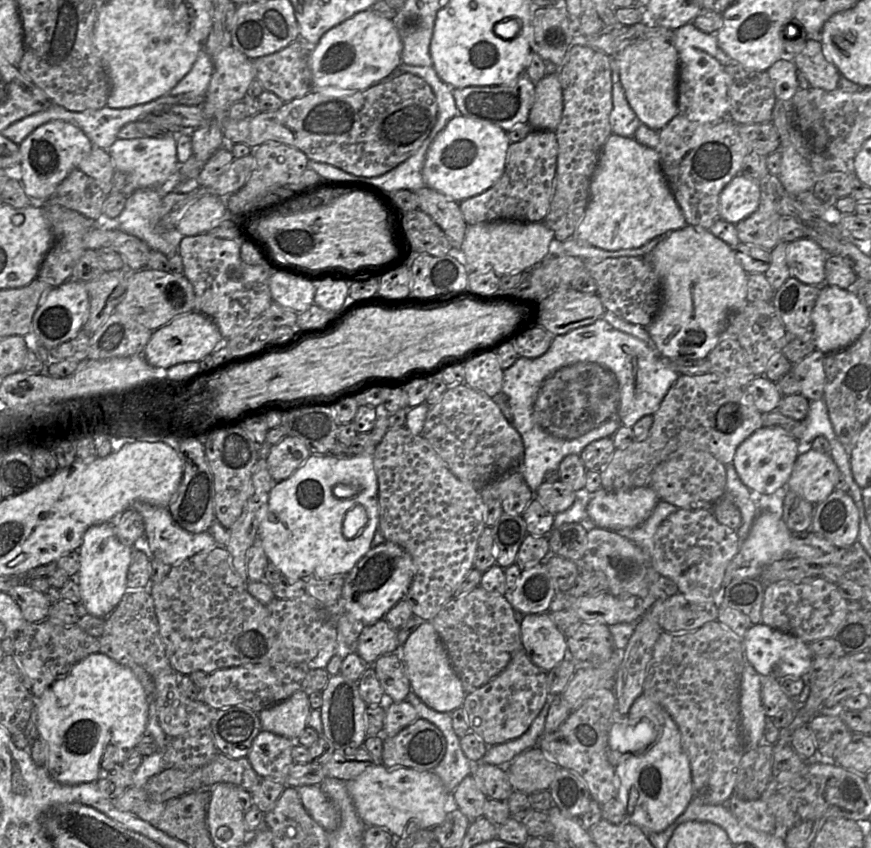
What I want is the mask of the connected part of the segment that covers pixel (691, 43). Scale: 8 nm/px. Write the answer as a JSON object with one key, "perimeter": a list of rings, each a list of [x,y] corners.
{"perimeter":[[[692,22],[674,30],[672,41],[678,51],[685,48],[697,48],[716,58],[724,67],[737,63],[719,46],[716,34],[699,30]]]}

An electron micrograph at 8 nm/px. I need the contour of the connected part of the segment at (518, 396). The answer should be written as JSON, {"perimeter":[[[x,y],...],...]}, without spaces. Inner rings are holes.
{"perimeter":[[[605,311],[594,323],[576,328],[566,334],[555,335],[549,349],[540,357],[518,357],[513,365],[503,372],[502,390],[509,401],[513,414],[513,426],[520,434],[524,445],[523,461],[519,471],[532,492],[536,492],[544,481],[545,474],[557,470],[561,461],[569,454],[580,455],[593,441],[612,437],[621,425],[632,428],[642,417],[653,415],[679,374],[667,368],[654,349],[647,327],[632,324]],[[578,362],[597,363],[609,367],[620,387],[620,402],[615,417],[571,440],[557,438],[546,432],[536,421],[534,403],[543,382],[562,367]]]}

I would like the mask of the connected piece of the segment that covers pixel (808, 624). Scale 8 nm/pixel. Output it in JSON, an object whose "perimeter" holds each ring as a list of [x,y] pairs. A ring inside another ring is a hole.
{"perimeter":[[[821,576],[800,583],[775,582],[764,585],[762,623],[791,634],[805,643],[833,637],[847,616],[847,600],[842,597],[836,584]]]}

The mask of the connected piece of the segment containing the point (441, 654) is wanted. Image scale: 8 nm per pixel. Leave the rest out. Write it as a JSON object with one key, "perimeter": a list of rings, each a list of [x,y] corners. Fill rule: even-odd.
{"perimeter":[[[431,621],[422,622],[400,647],[412,691],[430,708],[452,713],[463,705],[465,695],[462,683],[454,671],[446,649]]]}

